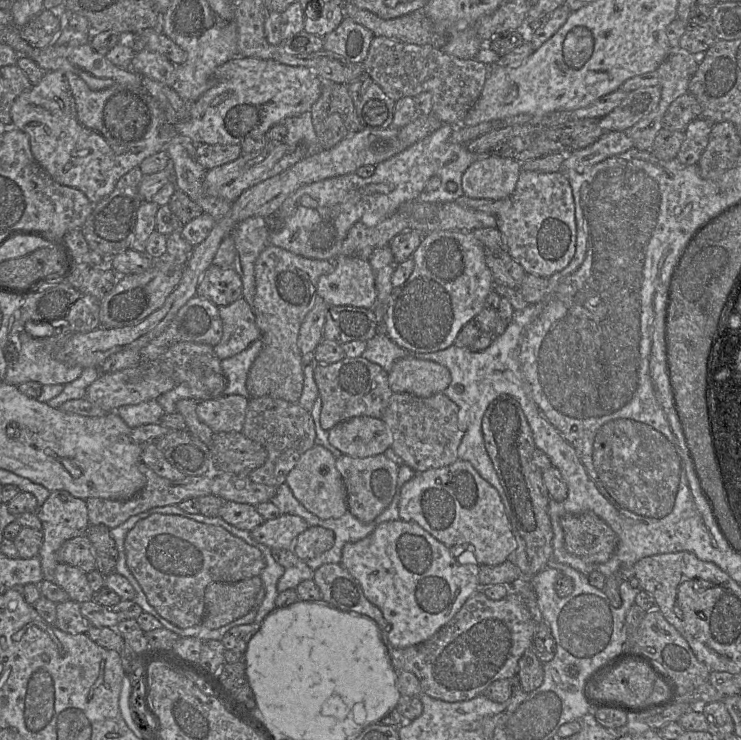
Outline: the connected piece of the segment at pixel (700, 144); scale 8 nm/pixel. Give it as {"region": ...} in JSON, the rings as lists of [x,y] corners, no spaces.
{"region":[[[703,117],[692,120],[685,129],[685,139],[677,160],[685,166],[697,165],[709,142],[714,124]]]}

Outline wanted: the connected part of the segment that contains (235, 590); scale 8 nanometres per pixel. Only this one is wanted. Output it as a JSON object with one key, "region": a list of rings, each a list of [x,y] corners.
{"region":[[[259,576],[233,583],[210,583],[205,589],[205,615],[200,624],[217,629],[245,616],[253,608],[261,587]]]}

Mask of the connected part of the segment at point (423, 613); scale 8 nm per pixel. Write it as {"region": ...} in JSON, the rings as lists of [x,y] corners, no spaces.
{"region":[[[400,519],[379,524],[367,537],[359,541],[347,543],[344,545],[340,563],[358,581],[365,597],[381,610],[383,617],[387,622],[386,642],[390,648],[404,649],[428,640],[456,615],[463,604],[475,591],[480,589],[479,565],[477,563],[459,563],[457,559],[452,555],[450,548],[453,547],[445,546],[418,524],[403,521]]]}

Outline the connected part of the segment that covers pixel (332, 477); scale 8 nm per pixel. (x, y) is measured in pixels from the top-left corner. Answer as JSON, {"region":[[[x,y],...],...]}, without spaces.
{"region":[[[314,445],[301,455],[285,482],[302,506],[322,520],[337,519],[348,512],[346,489],[336,468],[336,458],[321,445]]]}

